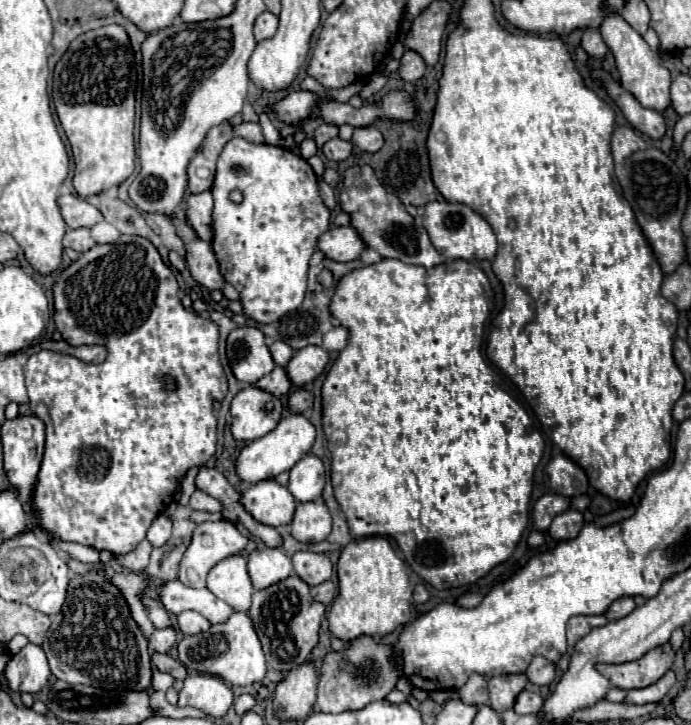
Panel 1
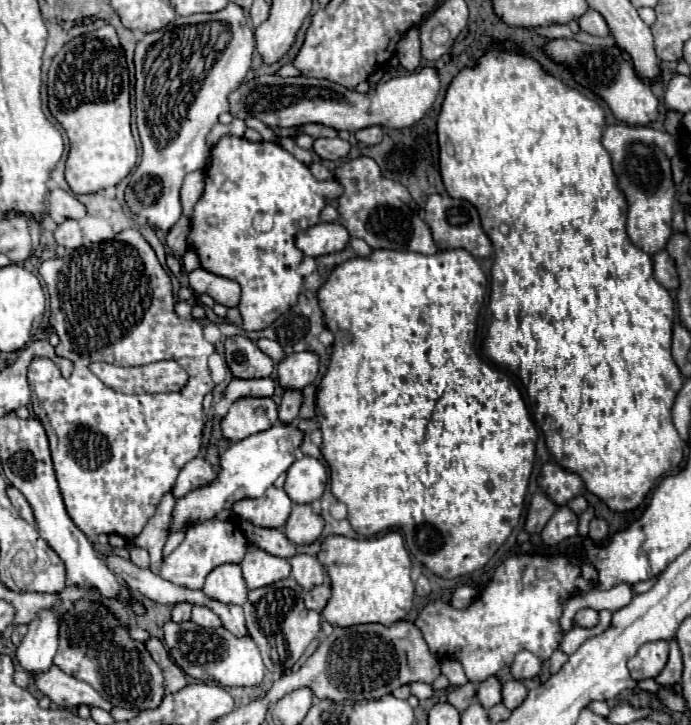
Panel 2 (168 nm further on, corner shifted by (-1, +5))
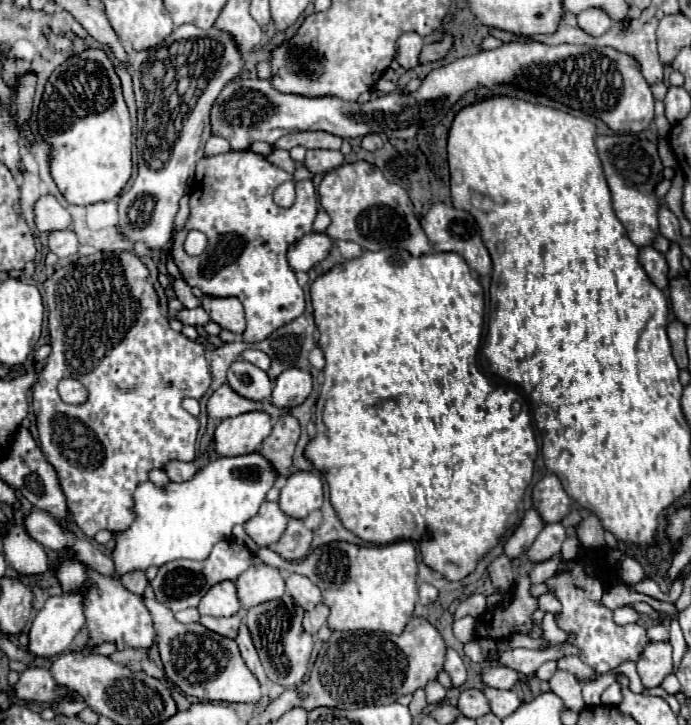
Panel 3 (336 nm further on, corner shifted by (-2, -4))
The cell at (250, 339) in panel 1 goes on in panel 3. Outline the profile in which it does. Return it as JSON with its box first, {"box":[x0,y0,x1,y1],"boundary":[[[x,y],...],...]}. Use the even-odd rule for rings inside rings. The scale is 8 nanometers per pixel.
{"box":[227,359,271,401],"boundary":[[[243,359],[231,363],[227,383],[235,393],[251,401],[263,401],[271,395],[271,381],[267,373]]]}

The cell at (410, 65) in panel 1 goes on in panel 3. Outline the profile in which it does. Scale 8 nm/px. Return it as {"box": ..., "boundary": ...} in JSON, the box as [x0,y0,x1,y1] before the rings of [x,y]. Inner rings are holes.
{"box":[395,33,423,69],"boundary":[[[403,33],[397,39],[397,55],[395,59],[403,69],[413,69],[417,67],[419,53],[423,49],[423,37],[417,33]]]}

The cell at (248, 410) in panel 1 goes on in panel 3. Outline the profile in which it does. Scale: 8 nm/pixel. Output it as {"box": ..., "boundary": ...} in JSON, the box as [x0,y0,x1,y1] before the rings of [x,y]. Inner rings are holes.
{"box":[215,411,273,457],"boundary":[[[249,411],[223,419],[215,429],[215,451],[221,457],[253,453],[271,433],[271,427],[273,421],[263,411]]]}

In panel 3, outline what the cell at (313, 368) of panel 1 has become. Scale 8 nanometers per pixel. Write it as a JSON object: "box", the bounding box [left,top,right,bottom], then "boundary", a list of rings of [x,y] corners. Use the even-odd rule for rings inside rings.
{"box":[271,367,311,409],"boundary":[[[291,367],[277,377],[271,393],[271,403],[279,409],[293,409],[309,397],[311,387],[311,373],[307,369]]]}

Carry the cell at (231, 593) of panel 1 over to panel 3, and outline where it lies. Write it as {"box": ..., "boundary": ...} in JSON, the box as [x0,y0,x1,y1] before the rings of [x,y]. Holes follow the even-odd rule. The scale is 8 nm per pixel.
{"box":[197,581,241,617],"boundary":[[[221,581],[213,585],[197,605],[199,615],[211,615],[211,617],[231,617],[239,609],[241,603],[237,599],[237,587],[233,581]]]}

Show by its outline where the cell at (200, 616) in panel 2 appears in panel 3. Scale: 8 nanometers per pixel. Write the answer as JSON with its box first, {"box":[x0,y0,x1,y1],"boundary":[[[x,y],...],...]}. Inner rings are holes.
{"box":[201,609,245,639],"boundary":[[[239,609],[235,615],[225,617],[225,619],[219,619],[219,617],[201,617],[201,623],[207,629],[211,629],[211,631],[223,635],[223,637],[231,637],[231,639],[235,639],[235,635],[239,633],[239,623],[243,623],[243,621],[245,621],[245,609]]]}

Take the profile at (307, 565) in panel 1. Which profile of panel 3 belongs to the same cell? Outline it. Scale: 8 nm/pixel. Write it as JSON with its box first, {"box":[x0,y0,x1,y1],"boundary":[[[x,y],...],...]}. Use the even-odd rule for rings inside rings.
{"box":[285,573,321,611],"boundary":[[[289,573],[285,579],[287,591],[289,595],[295,599],[295,603],[299,603],[299,607],[303,607],[305,611],[311,611],[311,607],[321,603],[321,591],[317,585],[313,585],[307,577],[297,575],[297,573]]]}

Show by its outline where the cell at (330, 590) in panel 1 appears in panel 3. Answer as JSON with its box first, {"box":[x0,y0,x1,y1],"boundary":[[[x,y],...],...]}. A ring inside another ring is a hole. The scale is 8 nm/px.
{"box":[303,603,329,635],"boundary":[[[323,603],[317,605],[315,609],[311,609],[311,611],[305,613],[305,617],[303,617],[303,629],[305,629],[307,633],[315,635],[315,633],[325,625],[327,615],[329,615],[329,607],[323,605]]]}

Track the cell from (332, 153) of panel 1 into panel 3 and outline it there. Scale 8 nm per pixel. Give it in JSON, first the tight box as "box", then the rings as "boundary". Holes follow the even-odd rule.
{"box":[303,149,343,173],"boundary":[[[309,149],[305,155],[303,165],[313,173],[327,173],[343,163],[341,151],[327,151],[327,149]]]}

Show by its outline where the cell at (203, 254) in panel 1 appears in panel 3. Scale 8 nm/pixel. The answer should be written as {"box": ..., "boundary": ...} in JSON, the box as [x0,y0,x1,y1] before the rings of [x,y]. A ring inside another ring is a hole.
{"box":[201,297,245,335],"boundary":[[[203,297],[201,307],[209,313],[211,321],[217,323],[221,329],[227,329],[237,335],[241,335],[245,331],[245,315],[243,315],[243,305],[239,299],[235,299],[235,297],[227,297],[227,299]]]}

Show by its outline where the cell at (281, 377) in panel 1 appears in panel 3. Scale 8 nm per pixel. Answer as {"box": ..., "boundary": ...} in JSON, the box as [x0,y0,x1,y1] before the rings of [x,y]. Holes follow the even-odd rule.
{"box":[207,383,257,419],"boundary":[[[227,383],[221,385],[217,391],[213,391],[213,395],[207,401],[207,413],[213,419],[227,419],[255,409],[257,409],[255,401],[237,395]]]}

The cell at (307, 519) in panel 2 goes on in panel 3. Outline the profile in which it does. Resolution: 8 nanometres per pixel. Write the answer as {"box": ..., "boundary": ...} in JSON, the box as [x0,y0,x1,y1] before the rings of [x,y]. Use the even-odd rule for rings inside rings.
{"box":[273,519,313,561],"boundary":[[[289,519],[287,529],[285,529],[283,537],[275,543],[273,551],[279,553],[287,561],[299,561],[307,555],[311,539],[313,539],[313,533],[311,533],[311,529],[307,529],[303,525],[303,521]]]}

